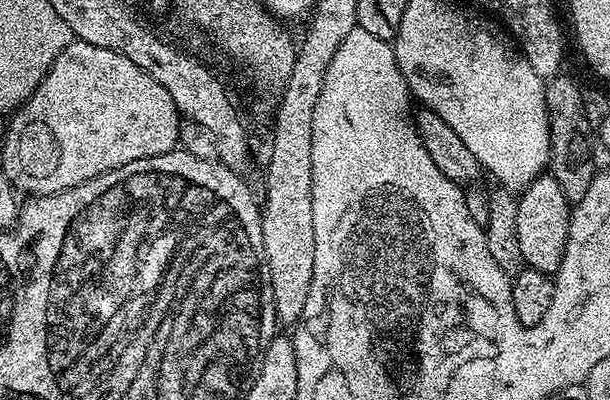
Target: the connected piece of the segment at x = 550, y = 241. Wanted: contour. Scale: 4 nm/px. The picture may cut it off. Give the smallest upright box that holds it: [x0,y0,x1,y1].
[517,175,571,275]

